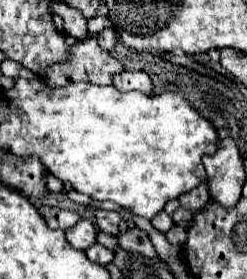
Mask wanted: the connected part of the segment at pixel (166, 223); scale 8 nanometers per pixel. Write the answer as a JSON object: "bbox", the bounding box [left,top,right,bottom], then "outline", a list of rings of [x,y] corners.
{"bbox":[151,212,173,232],"outline":[[[161,212],[161,214],[155,214],[151,218],[151,224],[153,224],[153,228],[157,228],[161,232],[167,232],[173,226],[173,220],[171,220],[171,216],[167,212]]]}

